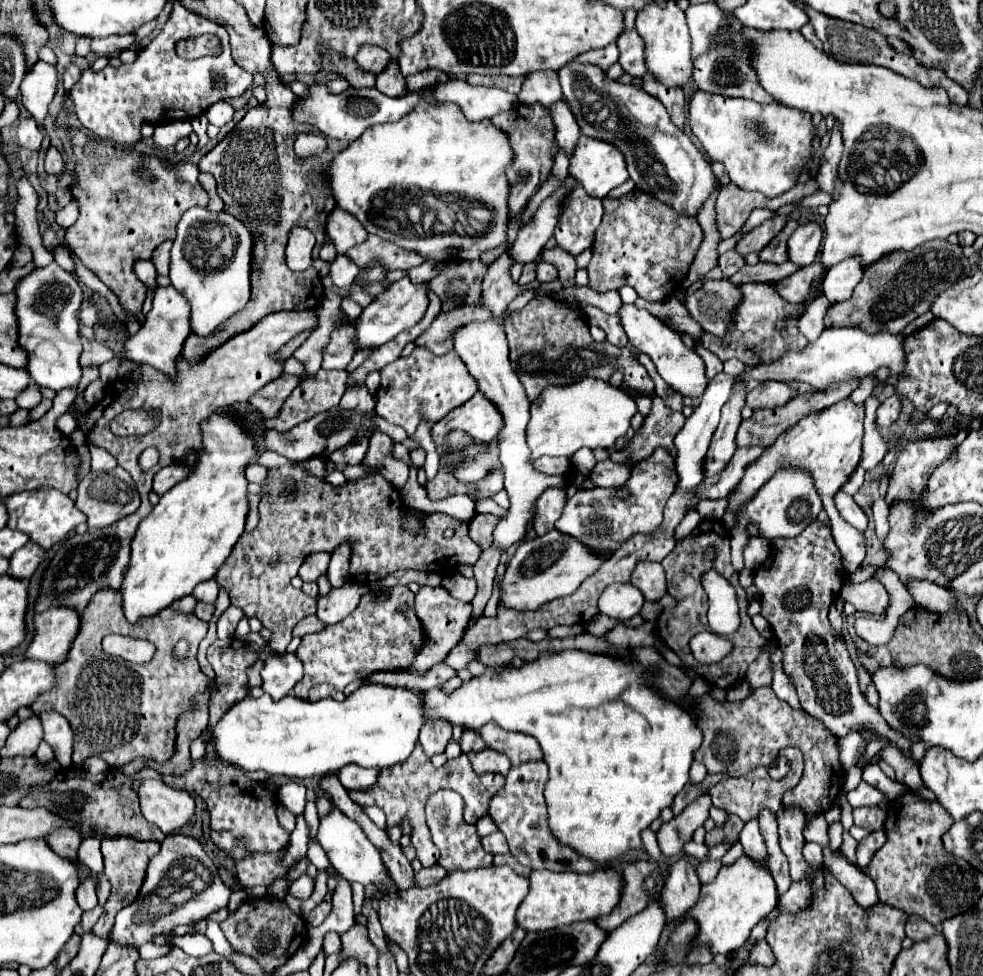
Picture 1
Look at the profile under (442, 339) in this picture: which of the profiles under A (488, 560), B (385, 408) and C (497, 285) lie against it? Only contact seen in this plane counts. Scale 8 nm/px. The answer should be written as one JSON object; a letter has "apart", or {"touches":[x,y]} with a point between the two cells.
{"A":{"touches":[465,325]},"B":{"touches":[432,351]},"C":{"touches":[487,308]}}

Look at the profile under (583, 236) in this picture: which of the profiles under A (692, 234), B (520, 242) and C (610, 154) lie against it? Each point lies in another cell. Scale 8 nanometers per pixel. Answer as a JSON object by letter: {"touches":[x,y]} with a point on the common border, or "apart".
{"A":{"touches":[600,223]},"B":{"touches":[560,209]},"C":{"touches":[587,193]}}

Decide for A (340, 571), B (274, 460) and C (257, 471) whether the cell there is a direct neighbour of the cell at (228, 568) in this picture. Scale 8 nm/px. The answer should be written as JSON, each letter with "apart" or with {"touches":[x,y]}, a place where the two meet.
{"A":{"touches":[349,556]},"B":{"touches":[280,466]},"C":{"touches":[266,477]}}

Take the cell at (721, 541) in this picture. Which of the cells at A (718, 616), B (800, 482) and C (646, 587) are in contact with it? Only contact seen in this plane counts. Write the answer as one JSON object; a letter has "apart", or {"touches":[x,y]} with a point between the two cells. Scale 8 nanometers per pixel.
{"A":{"touches":[707,593]},"B":{"touches":[730,553]},"C":{"touches":[665,576]}}

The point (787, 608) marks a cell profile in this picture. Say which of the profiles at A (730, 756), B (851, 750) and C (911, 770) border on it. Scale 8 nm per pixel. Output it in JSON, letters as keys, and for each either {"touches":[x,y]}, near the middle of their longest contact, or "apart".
{"A":{"touches":[820,720]},"B":{"touches":[849,733]},"C":{"touches":[901,750]}}

